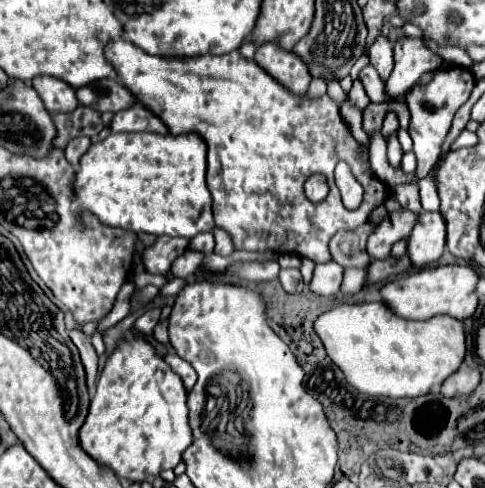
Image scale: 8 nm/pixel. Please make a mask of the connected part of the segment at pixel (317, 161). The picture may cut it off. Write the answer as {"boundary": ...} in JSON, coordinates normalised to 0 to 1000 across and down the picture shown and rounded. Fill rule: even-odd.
{"boundary":[[[237,78],[216,90],[216,119],[233,131],[241,164],[295,213],[307,230],[336,246],[348,262],[348,275],[410,275],[431,303],[431,340],[427,340],[427,381],[439,398],[439,439],[447,467],[460,467],[476,480],[489,512],[542,516],[559,512],[571,520],[596,516],[612,525],[633,525],[645,537],[678,537],[678,492],[695,471],[732,471],[748,463],[765,430],[790,418],[802,402],[802,389],[781,373],[757,332],[757,307],[720,270],[715,254],[699,234],[699,217],[670,193],[658,205],[633,205],[629,197],[608,197],[567,168],[542,139],[522,123],[505,123],[493,107],[472,107],[460,115],[398,115],[398,119],[332,119],[311,115],[270,90],[266,82]],[[699,328],[711,328],[724,340],[728,361],[748,381],[748,414],[736,430],[715,430],[703,414],[699,389],[687,369],[687,348]],[[662,352],[674,361],[682,393],[666,414],[641,414],[629,393],[629,369]]]}

